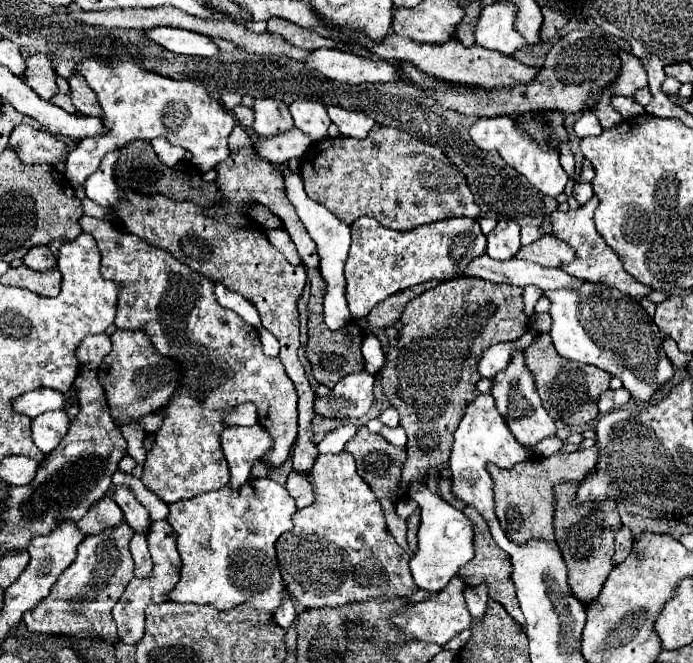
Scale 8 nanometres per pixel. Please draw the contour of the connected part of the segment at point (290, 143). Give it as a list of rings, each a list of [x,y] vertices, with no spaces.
[[[290,128],[282,134],[260,138],[256,136],[254,140],[254,152],[258,158],[266,162],[288,162],[292,158],[300,158],[312,145],[310,138],[298,128]]]

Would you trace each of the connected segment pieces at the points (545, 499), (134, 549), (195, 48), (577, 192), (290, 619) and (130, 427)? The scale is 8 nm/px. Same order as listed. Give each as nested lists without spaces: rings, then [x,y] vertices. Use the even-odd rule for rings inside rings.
[[[596,446],[586,450],[576,450],[572,454],[556,452],[552,456],[530,456],[528,460],[516,464],[510,470],[488,466],[488,472],[494,482],[494,504],[496,516],[500,520],[502,530],[506,536],[516,542],[524,544],[532,538],[554,538],[554,486],[566,480],[580,480],[592,466],[596,464]]]
[[[134,534],[134,538],[130,540],[130,552],[134,558],[134,574],[138,578],[146,578],[152,572],[152,560],[150,560],[150,552],[146,546],[146,534]]]
[[[154,28],[144,32],[146,38],[156,42],[158,46],[166,48],[174,54],[186,54],[186,56],[214,56],[218,54],[216,44],[208,36],[200,36],[198,32],[182,30],[182,28]]]
[[[574,182],[574,190],[572,190],[572,196],[578,200],[578,204],[582,206],[584,202],[588,202],[594,192],[592,192],[592,186],[588,182]]]
[[[286,598],[286,602],[274,612],[274,622],[276,622],[278,626],[282,626],[284,630],[288,630],[288,628],[294,624],[294,620],[296,620],[296,610],[294,610],[294,606],[292,606],[292,600]]]
[[[132,422],[132,424],[126,424],[120,428],[124,440],[128,442],[128,454],[136,460],[136,464],[144,464],[146,460],[146,450],[144,450],[144,438],[146,438],[146,432],[142,430],[142,426],[138,422]]]

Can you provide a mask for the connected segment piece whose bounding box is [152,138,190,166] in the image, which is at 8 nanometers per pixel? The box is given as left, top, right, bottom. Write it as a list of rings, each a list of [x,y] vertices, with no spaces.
[[[154,138],[154,140],[152,140],[152,148],[156,150],[158,158],[164,160],[164,164],[168,164],[168,166],[172,166],[172,164],[176,164],[176,162],[180,162],[180,160],[190,158],[190,154],[188,154],[184,148],[168,144],[166,138]]]

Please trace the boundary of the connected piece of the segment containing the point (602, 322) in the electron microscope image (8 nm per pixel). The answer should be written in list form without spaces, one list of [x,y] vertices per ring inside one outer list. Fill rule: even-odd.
[[[586,282],[580,290],[568,290],[568,288],[548,290],[544,292],[544,296],[550,300],[548,314],[552,316],[552,330],[550,330],[552,344],[556,352],[566,360],[594,364],[600,370],[618,376],[636,400],[650,400],[652,394],[674,376],[674,368],[666,352],[662,350],[662,334],[656,326],[652,326],[654,322],[648,316],[648,312],[640,306],[640,300],[622,294],[612,286],[594,284],[594,282]]]

